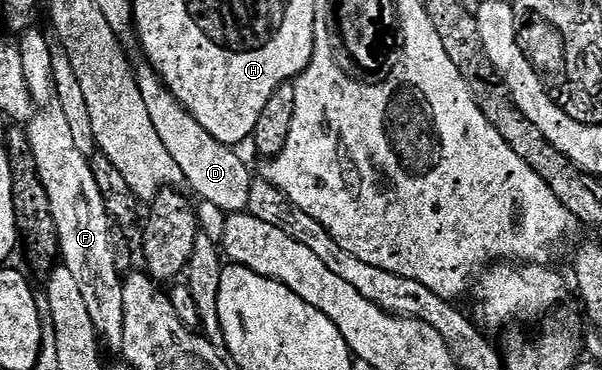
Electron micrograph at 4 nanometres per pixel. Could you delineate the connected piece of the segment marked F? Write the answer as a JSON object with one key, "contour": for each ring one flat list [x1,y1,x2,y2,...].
{"contour":[[30,29,18,36,17,46,25,69,31,102,37,108,26,124,25,132,37,161,37,173,43,182,45,193,48,194,49,205,52,206,62,266,67,267,77,280,100,340,106,346,108,343,115,349,122,348,125,329,123,279,113,261,113,249,109,243,113,224,107,215,105,201,101,201,101,189,97,189,97,181,93,181,90,160,82,156,76,148,65,114,55,98,51,68,52,42,48,42,37,29]]}

